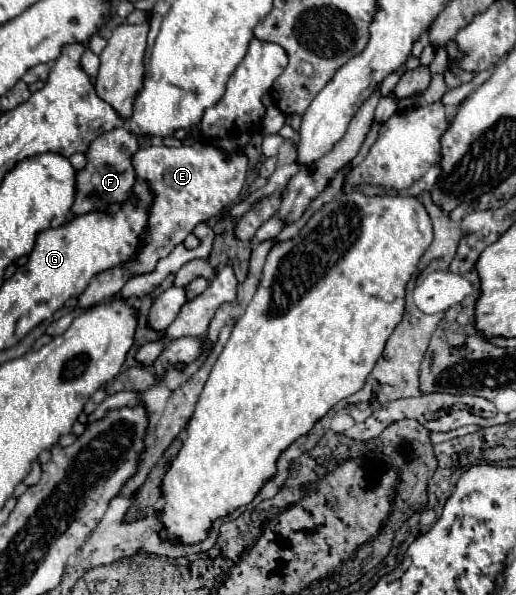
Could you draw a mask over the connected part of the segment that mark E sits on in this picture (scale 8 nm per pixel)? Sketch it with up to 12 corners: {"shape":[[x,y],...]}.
{"shape":[[207,143],[131,157],[155,195],[145,245],[93,277],[77,307],[125,281],[235,203],[247,157]]}

